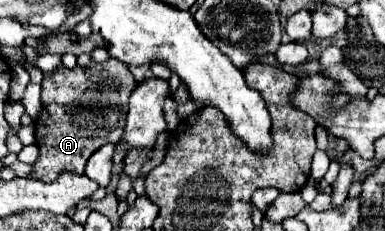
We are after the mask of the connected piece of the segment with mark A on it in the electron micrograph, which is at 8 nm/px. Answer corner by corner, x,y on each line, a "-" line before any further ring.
110,58
102,64
90,64
86,68
76,66
74,70
68,70
60,66
52,76
48,76
42,82
42,110
36,120
36,146
40,148
40,158
34,164
34,176
44,182
58,180
64,172
84,174
84,166
94,150
98,150
104,144
116,144
122,136
124,122
126,122
126,106
132,90
136,88
136,80
130,74
128,66

